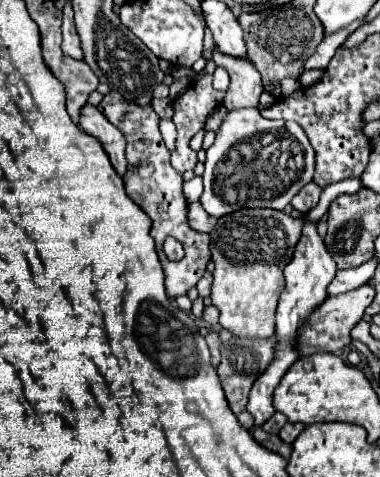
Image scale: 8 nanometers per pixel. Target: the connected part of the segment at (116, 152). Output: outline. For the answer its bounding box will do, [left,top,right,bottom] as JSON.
[80,104,126,176]

